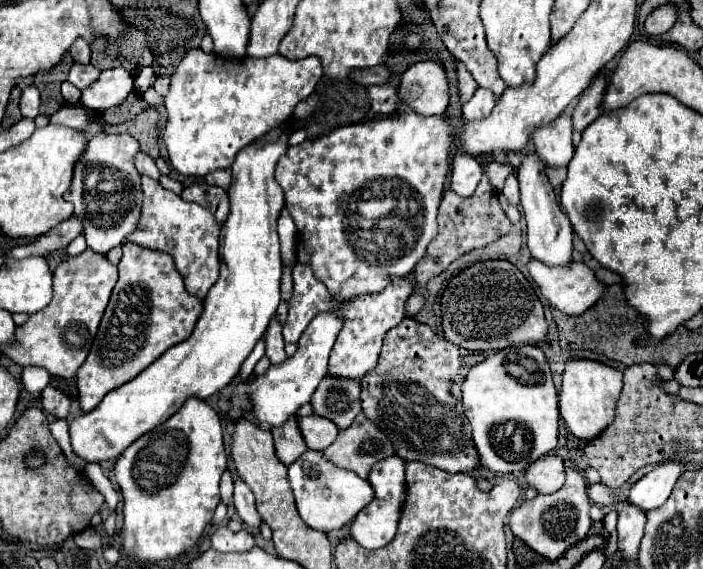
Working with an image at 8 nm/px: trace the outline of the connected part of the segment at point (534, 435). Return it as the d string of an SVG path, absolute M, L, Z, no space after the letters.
M534 344L508 346L472 366L462 384L462 406L472 426L480 466L494 474L524 472L526 466L558 446L556 388L546 356Z

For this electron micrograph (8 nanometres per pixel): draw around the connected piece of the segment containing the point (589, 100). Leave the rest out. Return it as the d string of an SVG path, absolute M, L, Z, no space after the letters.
M598 76L594 78L594 82L590 84L590 88L578 98L578 104L572 112L572 120L574 120L574 130L582 132L588 124L592 124L598 114L602 114L600 104L602 104L602 96L606 90L606 78Z

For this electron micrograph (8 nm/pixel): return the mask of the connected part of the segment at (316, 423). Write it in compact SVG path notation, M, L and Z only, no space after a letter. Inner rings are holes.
M316 414L298 418L298 426L306 446L312 450L326 450L336 440L338 434L338 428L328 418Z

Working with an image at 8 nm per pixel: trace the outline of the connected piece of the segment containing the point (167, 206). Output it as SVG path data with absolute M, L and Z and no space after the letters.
M142 174L140 176L142 186L142 216L132 234L124 238L124 242L134 242L138 246L166 252L174 258L174 264L178 272L184 278L186 290L194 294L196 298L204 300L210 286L216 284L220 276L220 256L218 256L218 234L220 234L220 222L212 216L208 208L202 208L196 202L186 202L178 194L166 190L160 186L158 180Z

